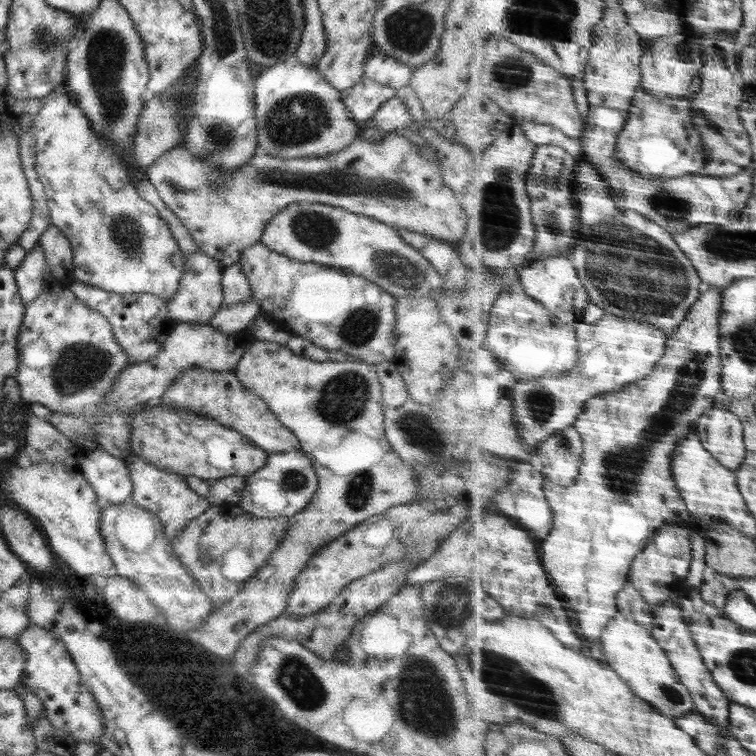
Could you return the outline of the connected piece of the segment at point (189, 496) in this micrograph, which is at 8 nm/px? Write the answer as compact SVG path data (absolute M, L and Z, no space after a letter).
M131 455L126 459L126 463L132 479L132 501L156 514L160 519L160 523L162 523L162 530L168 540L174 539L190 520L208 509L208 499L204 496L199 496L188 487L185 481L186 476L164 472L164 469L152 465L150 461L140 457L140 455Z

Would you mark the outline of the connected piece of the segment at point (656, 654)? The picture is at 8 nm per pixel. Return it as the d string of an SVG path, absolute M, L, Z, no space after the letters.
M624 612L620 616L612 618L613 622L607 627L606 634L602 634L604 652L608 656L608 664L618 671L618 674L630 683L630 687L638 696L656 705L662 714L671 719L684 718L697 712L697 706L693 695L682 682L680 673L673 666L673 660L669 658L667 651L658 643L652 631L646 630L634 618L628 618Z

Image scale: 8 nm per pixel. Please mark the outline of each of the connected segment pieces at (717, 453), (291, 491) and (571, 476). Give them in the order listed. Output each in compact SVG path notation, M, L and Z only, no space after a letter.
M716 403L699 420L700 437L705 447L723 465L737 471L749 457L745 442L745 424L734 411Z
M303 452L267 453L266 464L258 472L246 476L246 488L242 490L243 499L240 505L242 510L260 518L291 517L300 513L310 502L316 490L318 490L318 477L314 472L312 461Z
M574 426L540 442L535 452L537 463L553 482L564 487L576 484L583 466L585 438Z

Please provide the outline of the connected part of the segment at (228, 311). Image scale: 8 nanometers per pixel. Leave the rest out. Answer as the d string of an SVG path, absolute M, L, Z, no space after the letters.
M250 296L248 299L242 299L232 305L222 305L208 321L208 325L224 334L239 332L246 330L246 326L251 324L260 315L260 312L262 312L260 301Z

